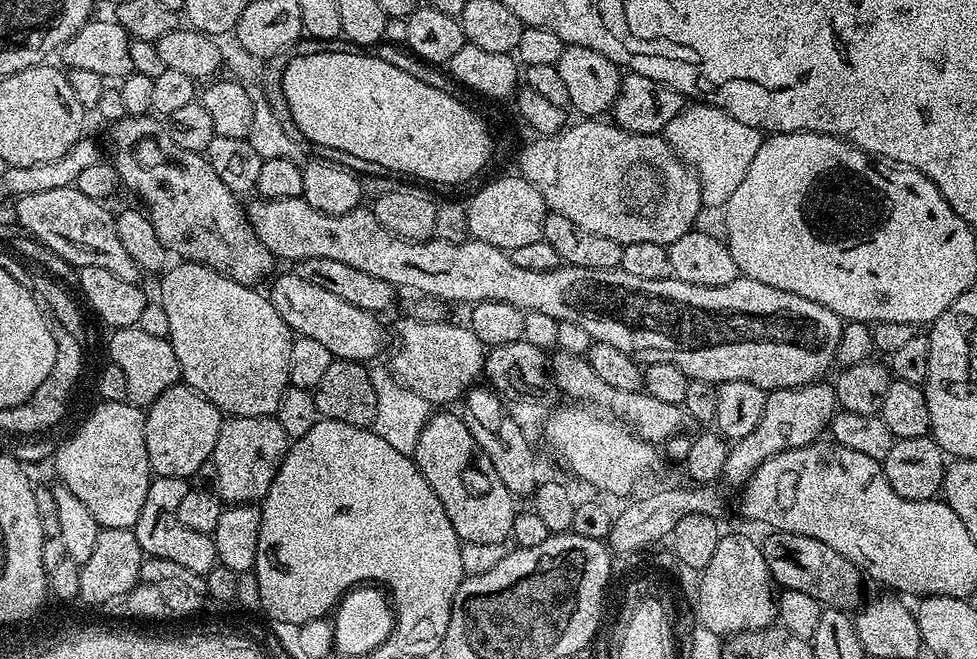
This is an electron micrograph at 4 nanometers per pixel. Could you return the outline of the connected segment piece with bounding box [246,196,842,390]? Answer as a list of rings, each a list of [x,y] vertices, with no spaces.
[[[298,196],[294,198],[282,198],[281,200],[256,198],[256,201],[252,205],[250,203],[247,205],[246,211],[250,226],[256,231],[258,238],[262,238],[262,242],[266,242],[268,249],[281,261],[292,260],[291,262],[299,262],[306,258],[334,258],[337,262],[346,262],[346,266],[354,266],[357,270],[363,270],[364,273],[370,274],[374,278],[382,278],[382,282],[390,282],[397,290],[409,288],[412,292],[420,292],[416,294],[419,294],[421,297],[435,298],[440,302],[445,302],[444,300],[457,300],[458,303],[465,304],[465,306],[471,306],[483,300],[510,302],[510,306],[518,306],[524,313],[537,312],[538,314],[550,314],[550,318],[554,318],[560,322],[575,322],[576,325],[582,326],[582,330],[586,330],[586,334],[592,336],[593,341],[606,342],[610,346],[615,346],[616,349],[622,350],[622,354],[630,354],[636,360],[639,360],[641,365],[653,364],[654,362],[670,362],[670,366],[678,366],[678,370],[682,370],[688,375],[689,380],[705,380],[717,386],[726,382],[750,382],[754,386],[765,390],[797,388],[803,384],[817,383],[823,377],[820,375],[828,367],[833,367],[836,351],[838,350],[838,338],[840,337],[842,321],[838,314],[834,314],[834,310],[826,310],[826,306],[818,306],[818,302],[810,302],[810,298],[802,298],[798,294],[790,294],[786,290],[778,290],[774,286],[766,286],[766,282],[737,278],[734,282],[730,282],[721,288],[707,288],[706,286],[694,286],[690,282],[682,282],[675,278],[667,280],[633,278],[633,276],[626,274],[620,268],[573,268],[571,266],[561,266],[554,270],[546,270],[545,272],[542,270],[522,270],[518,266],[514,266],[511,255],[505,252],[503,248],[495,248],[481,240],[473,240],[471,238],[466,242],[442,242],[435,238],[431,240],[403,240],[402,237],[388,232],[386,226],[382,226],[382,222],[378,222],[378,218],[372,213],[371,207],[361,206],[355,208],[350,214],[327,216],[318,210],[314,210],[314,206],[310,206],[310,202],[306,202]]]

